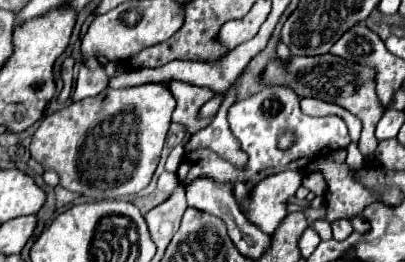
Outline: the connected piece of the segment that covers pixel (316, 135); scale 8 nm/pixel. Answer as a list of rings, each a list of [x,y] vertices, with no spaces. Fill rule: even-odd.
[[[266,86],[258,94],[234,102],[228,110],[228,124],[230,124],[230,132],[240,142],[242,152],[248,154],[246,166],[238,168],[230,162],[222,162],[222,158],[212,150],[192,150],[182,158],[176,174],[178,174],[178,180],[182,186],[188,186],[188,184],[192,184],[192,180],[202,178],[202,176],[210,176],[214,182],[228,184],[232,188],[236,204],[240,208],[242,208],[244,198],[248,198],[252,194],[254,186],[258,186],[264,178],[284,172],[284,170],[302,170],[312,160],[320,158],[320,154],[326,156],[326,154],[330,154],[334,150],[342,150],[350,144],[348,128],[338,116],[312,118],[312,116],[302,114],[298,96],[286,86]],[[284,130],[292,130],[296,136],[294,148],[290,148],[290,150],[280,150],[276,146],[276,138]]]

